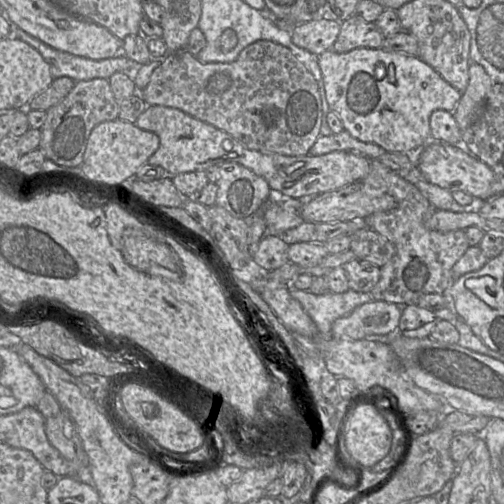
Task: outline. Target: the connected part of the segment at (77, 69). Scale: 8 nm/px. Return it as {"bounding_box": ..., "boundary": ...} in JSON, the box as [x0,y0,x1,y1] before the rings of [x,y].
{"bounding_box":[8,22,143,82],"boundary":[[[12,22],[10,26],[11,31],[8,37],[20,39],[39,51],[50,66],[53,79],[62,76],[72,78],[76,82],[96,78],[109,79],[114,73],[123,72],[132,76],[134,81],[138,66],[143,65],[125,55],[116,55],[102,60],[73,55],[50,47]]]}

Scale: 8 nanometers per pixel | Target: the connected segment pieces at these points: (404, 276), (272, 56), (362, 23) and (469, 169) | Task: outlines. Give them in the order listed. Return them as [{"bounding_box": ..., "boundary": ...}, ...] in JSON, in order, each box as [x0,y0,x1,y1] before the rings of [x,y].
[{"bounding_box":[361,159,470,307],"boundary":[[[378,159],[370,161],[370,171],[361,181],[388,193],[397,202],[396,208],[376,212],[365,218],[368,227],[385,237],[396,248],[394,256],[380,267],[380,279],[370,291],[373,299],[403,307],[416,304],[418,298],[425,294],[447,294],[455,280],[452,268],[470,247],[465,230],[440,232],[427,229],[425,220],[433,213],[428,199],[417,187]]]},{"bounding_box":[142,40,322,156],"boundary":[[[258,40],[248,45],[241,51],[238,58],[230,63],[202,63],[186,49],[172,52],[164,62],[153,71],[148,85],[142,90],[142,99],[149,106],[165,106],[179,109],[200,121],[230,134],[248,149],[259,151],[263,154],[279,154],[286,156],[308,155],[310,148],[320,136],[322,107],[316,80],[304,64],[302,64],[287,47],[268,40]]]},{"bounding_box":[332,15,384,53],"boundary":[[[352,15],[340,24],[339,35],[332,47],[336,53],[347,53],[357,48],[379,49],[384,36],[375,22]]]},{"bounding_box":[417,141,494,201],"boundary":[[[429,141],[417,159],[417,165],[424,178],[449,192],[463,191],[475,200],[485,201],[493,198],[494,173],[491,168],[473,154],[468,154],[447,142]]]}]

